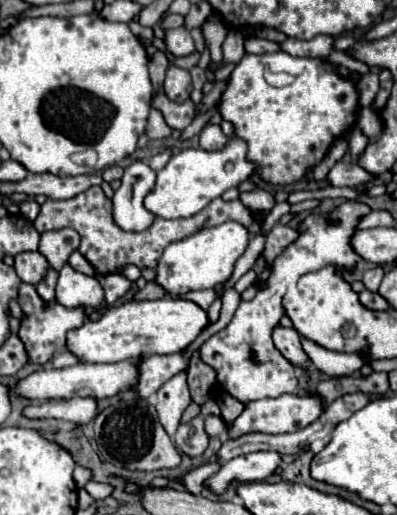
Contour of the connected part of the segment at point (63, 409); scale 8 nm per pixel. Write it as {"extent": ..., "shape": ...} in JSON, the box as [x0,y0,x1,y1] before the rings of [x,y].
{"extent":[22,398,96,424],"shape":[[[70,398],[70,400],[48,400],[42,404],[30,404],[22,410],[30,420],[38,418],[62,418],[76,424],[86,424],[96,416],[94,398]]]}

